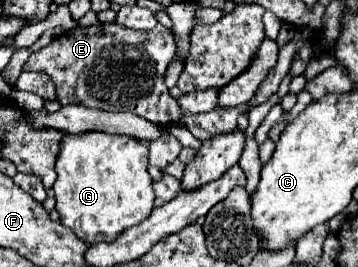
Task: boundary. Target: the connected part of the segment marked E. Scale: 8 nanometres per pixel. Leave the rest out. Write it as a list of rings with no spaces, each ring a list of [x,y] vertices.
[[[99,23],[91,27],[75,27],[55,37],[47,47],[31,53],[23,71],[47,73],[55,87],[59,103],[81,103],[89,109],[123,111],[129,109],[135,115],[159,123],[181,123],[197,139],[205,141],[217,133],[227,133],[237,127],[237,117],[249,107],[221,107],[219,105],[205,113],[185,113],[177,99],[169,95],[163,75],[175,55],[173,33],[165,25],[155,25],[151,31],[127,29],[119,23]]]

